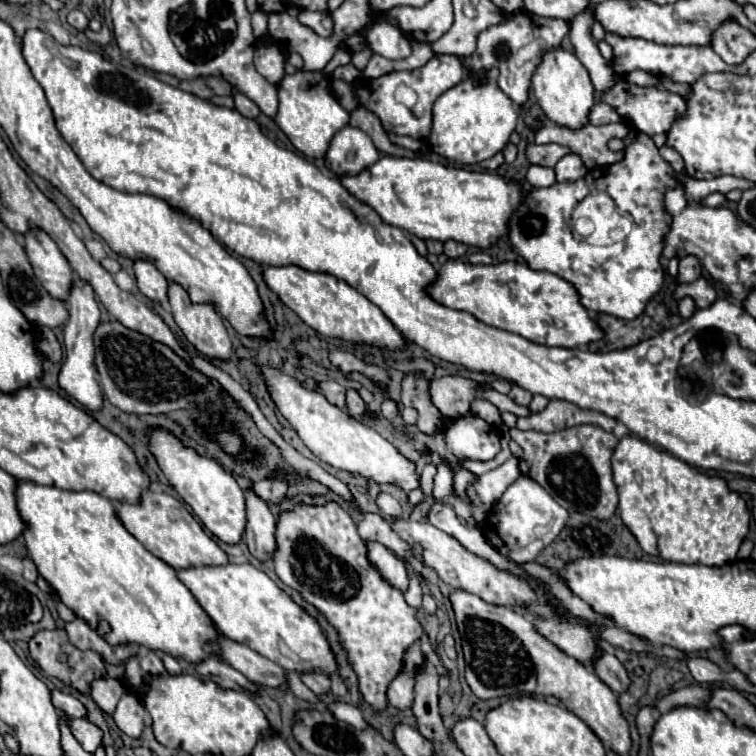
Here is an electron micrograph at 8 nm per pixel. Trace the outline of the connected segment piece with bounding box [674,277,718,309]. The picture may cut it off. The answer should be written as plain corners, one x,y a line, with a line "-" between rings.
700,277
700,279
692,281
692,283
678,285
674,297
676,299
682,299
684,295
690,295
696,301
696,307
698,309
706,309
708,305
714,303
714,299
716,299
718,293
716,293
716,287
706,277

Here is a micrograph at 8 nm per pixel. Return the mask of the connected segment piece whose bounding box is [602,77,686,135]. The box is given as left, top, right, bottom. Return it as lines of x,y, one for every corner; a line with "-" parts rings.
618,77
616,87
610,89
610,93
606,93
606,95
602,97
602,101
608,103
608,105
612,105
624,121
632,123
638,131
644,131
644,133
648,133
648,135
666,133
666,131
672,127
672,123
676,121
676,115
686,111
686,101
684,101
680,95
668,93
668,91
660,91
660,89
656,89
656,87
630,85
628,81
624,81
624,79
620,79
620,77

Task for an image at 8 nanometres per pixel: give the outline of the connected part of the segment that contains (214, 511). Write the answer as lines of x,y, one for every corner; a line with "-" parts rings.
146,429
146,437
148,449
154,455
158,467
176,489
176,493
192,507
204,527
226,543
238,543
246,529
246,505
244,491
240,489
236,479
226,473
214,459
202,457
166,429

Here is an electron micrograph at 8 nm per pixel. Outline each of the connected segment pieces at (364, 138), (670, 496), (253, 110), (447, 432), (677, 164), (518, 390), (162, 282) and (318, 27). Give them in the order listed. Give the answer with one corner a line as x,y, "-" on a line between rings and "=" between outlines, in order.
354,127
340,129
330,141
326,153
326,167
336,175
358,175
378,161
378,149
372,139
=
624,435
612,453
614,483
618,487
620,503
618,511
626,527
636,535
640,547
648,555
656,555
664,561
676,563
702,563
710,567
722,567
736,559
742,539
748,533
750,513
746,501
728,487
722,477
710,477
690,467
688,463
672,457
666,451
658,451
654,445
638,439
636,435
=
236,93
236,95
234,95
234,103
236,103
236,109
238,109
244,117
256,119
256,117
260,115
258,105
256,105
252,99
248,99
246,95
242,95
242,93
=
474,415
454,419
442,429
442,435
446,449
460,461
490,461
500,453
498,429
=
664,145
664,147
660,147
660,155
678,171
678,173
682,173
684,171
684,161
682,161
682,157
680,157
680,153
678,151
674,151
672,147
668,147
668,145
=
514,385
508,395
510,395
518,405
528,405
528,403
532,401
532,393
526,391
526,389
522,389
522,387
518,387
518,385
=
136,259
134,261
134,273
136,273
136,279
138,279
138,287
140,291
152,299
152,301
164,301
168,299
166,297
166,289
168,289
168,281
166,277
150,263
150,261
144,261
144,259
=
300,11
298,19
320,37
332,37
334,33
334,21
328,11

